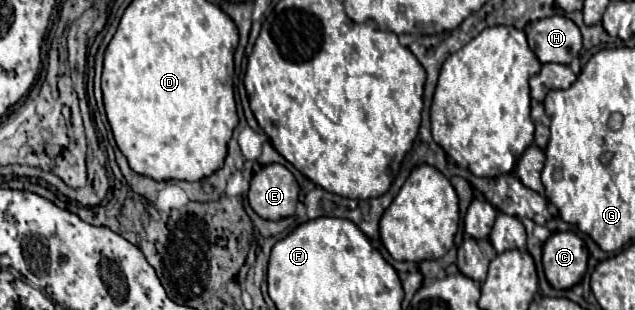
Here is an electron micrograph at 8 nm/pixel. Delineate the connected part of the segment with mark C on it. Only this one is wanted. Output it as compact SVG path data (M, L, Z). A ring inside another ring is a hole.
M554 232L544 242L542 262L550 286L566 290L582 280L588 266L588 250L576 232Z

